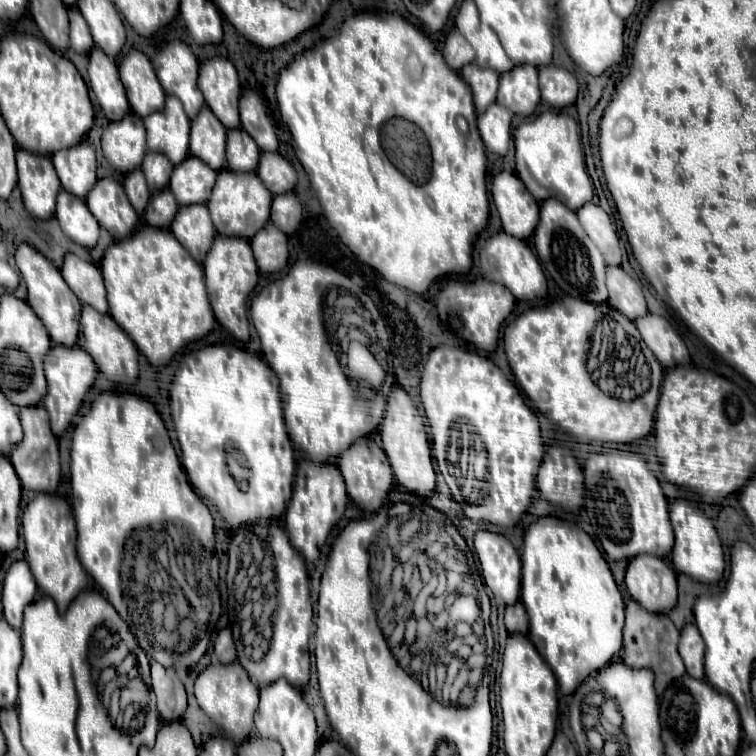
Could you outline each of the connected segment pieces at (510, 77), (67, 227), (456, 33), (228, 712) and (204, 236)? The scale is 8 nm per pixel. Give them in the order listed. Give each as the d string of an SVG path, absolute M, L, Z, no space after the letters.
M515 65L499 77L497 101L505 103L513 113L531 115L541 101L539 71L535 65Z
M61 189L57 195L55 217L59 219L59 225L69 239L83 247L95 247L99 239L99 223L83 199Z
M453 29L447 39L445 39L445 47L443 47L443 57L447 61L447 65L455 71L459 71L465 63L471 63L475 59L475 49L471 47L471 43L461 35L459 29Z
M241 663L207 665L207 669L195 679L195 697L209 719L219 723L225 735L229 735L235 743L241 743L253 735L253 715L259 705L259 687L249 679Z
M207 205L179 207L171 223L171 233L193 255L193 259L197 259L197 263L203 263L215 237L215 227Z

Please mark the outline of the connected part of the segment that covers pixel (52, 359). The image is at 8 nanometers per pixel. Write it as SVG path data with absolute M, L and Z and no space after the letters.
M57 343L49 349L49 353L45 357L45 375L47 375L49 387L47 387L47 395L43 399L43 407L49 411L53 433L61 435L69 427L73 415L79 411L87 389L93 385L95 375L97 375L97 367L93 363L93 357L85 349L81 349L79 345L65 347L65 345Z

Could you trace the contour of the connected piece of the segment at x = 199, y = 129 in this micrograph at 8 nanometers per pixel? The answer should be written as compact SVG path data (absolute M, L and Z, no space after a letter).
M205 105L199 111L199 115L191 121L191 141L189 141L191 155L199 157L215 171L221 171L225 167L225 135L227 129Z

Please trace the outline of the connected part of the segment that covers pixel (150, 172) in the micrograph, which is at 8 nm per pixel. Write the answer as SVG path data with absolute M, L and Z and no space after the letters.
M147 151L141 169L143 169L145 177L147 177L151 193L157 193L157 191L161 191L161 187L167 187L169 175L173 171L173 163L169 161L169 157L165 153Z

